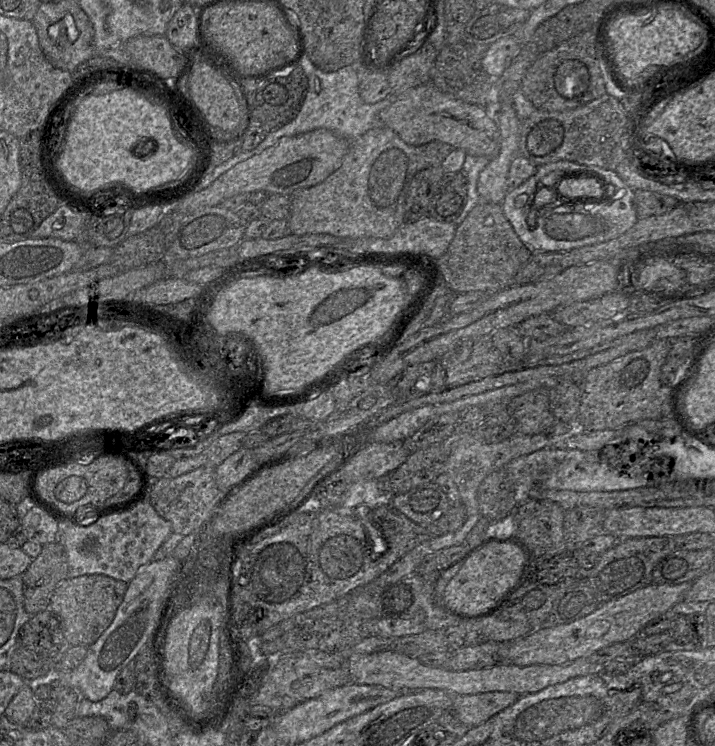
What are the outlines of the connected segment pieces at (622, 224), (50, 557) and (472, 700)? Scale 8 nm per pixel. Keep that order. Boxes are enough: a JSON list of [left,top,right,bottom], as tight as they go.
[[502,160,639,252],[21,540,68,615],[452,692,519,727]]

